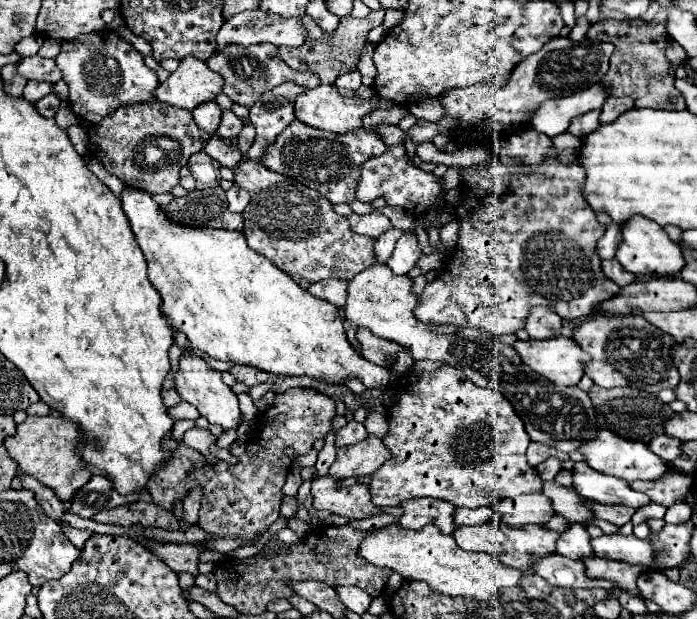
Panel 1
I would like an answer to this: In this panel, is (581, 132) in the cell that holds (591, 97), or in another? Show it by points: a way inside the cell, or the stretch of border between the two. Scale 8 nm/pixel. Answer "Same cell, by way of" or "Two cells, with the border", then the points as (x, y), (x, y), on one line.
Two cells, with the border (568, 131), (571, 121), (576, 116), (581, 116), (582, 114), (589, 112), (590, 110), (601, 109)

